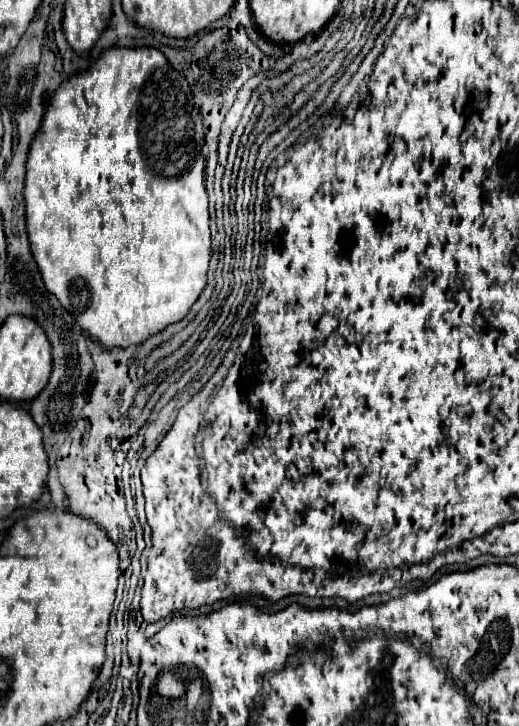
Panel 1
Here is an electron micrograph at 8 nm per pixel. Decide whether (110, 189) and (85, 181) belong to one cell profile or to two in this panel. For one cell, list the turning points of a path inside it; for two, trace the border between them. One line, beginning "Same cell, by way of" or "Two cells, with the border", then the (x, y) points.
Same cell, by way of (109, 168), (94, 171)

